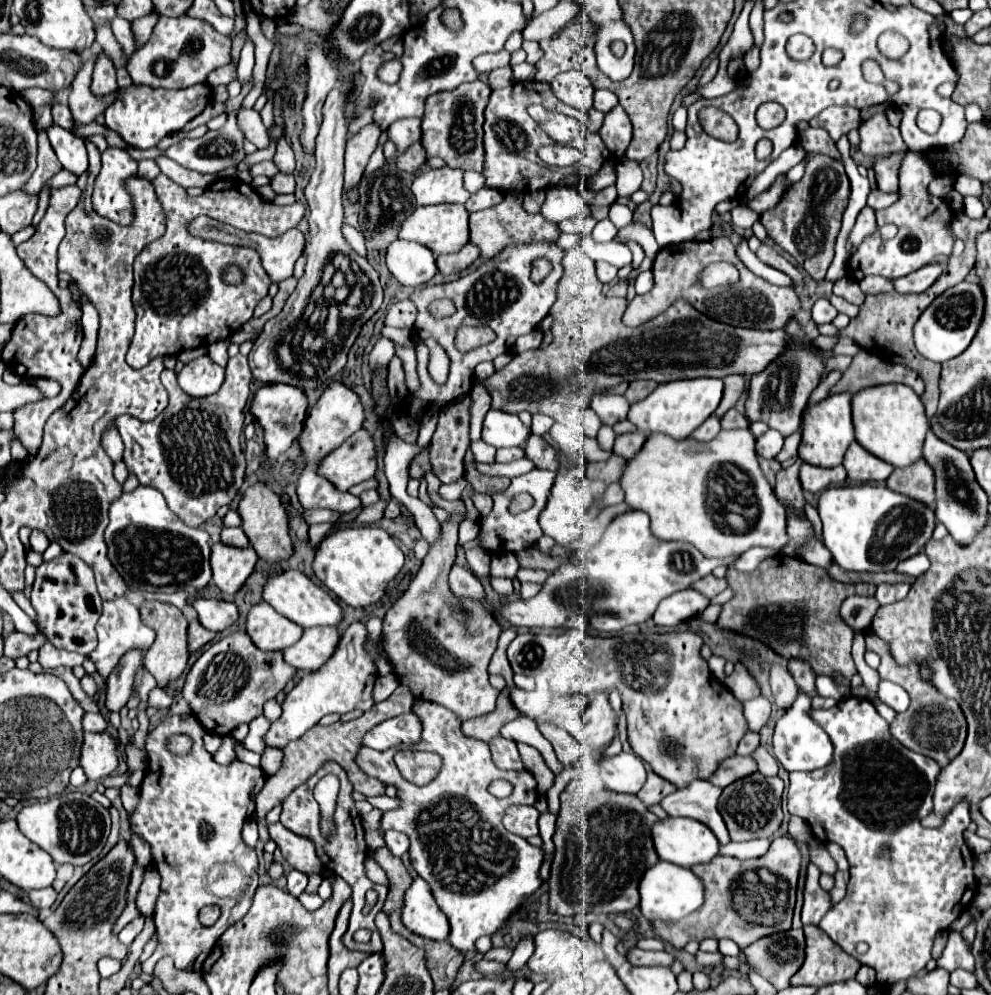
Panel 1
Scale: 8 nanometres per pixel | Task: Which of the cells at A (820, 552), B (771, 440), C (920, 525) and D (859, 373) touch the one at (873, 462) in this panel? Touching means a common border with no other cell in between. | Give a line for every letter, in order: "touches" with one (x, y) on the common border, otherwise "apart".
A: apart
B: apart
C: touches (866, 483)
D: apart

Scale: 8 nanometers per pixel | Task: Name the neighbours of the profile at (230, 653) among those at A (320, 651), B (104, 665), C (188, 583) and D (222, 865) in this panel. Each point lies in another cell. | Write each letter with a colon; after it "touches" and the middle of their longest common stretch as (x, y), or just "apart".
A: touches (288, 662)
B: apart
C: apart
D: touches (199, 722)

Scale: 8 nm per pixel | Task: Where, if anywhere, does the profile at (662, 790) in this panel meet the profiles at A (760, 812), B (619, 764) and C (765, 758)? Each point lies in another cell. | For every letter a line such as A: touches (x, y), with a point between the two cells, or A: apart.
A: apart
B: touches (644, 784)
C: apart

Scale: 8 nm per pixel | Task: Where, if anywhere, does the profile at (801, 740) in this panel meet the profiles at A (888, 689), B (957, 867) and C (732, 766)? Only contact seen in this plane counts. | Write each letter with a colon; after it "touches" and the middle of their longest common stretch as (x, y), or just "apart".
A: apart
B: touches (829, 738)
C: apart

